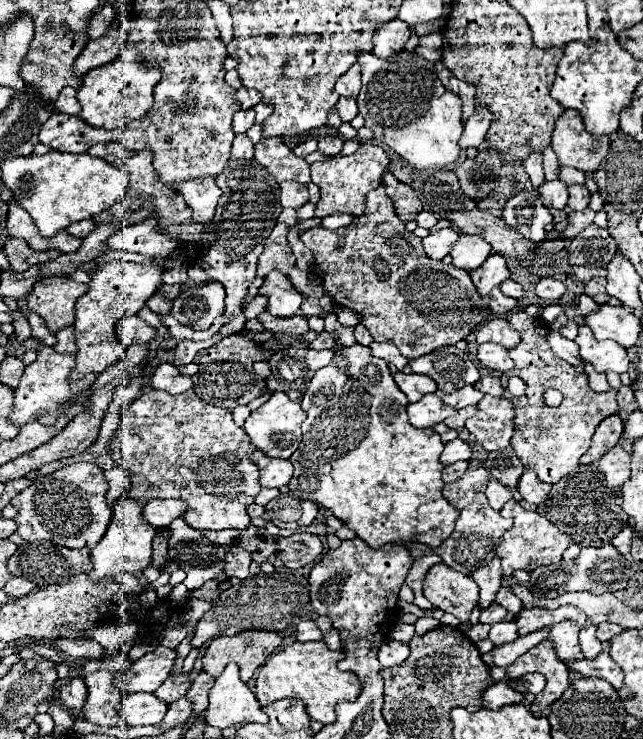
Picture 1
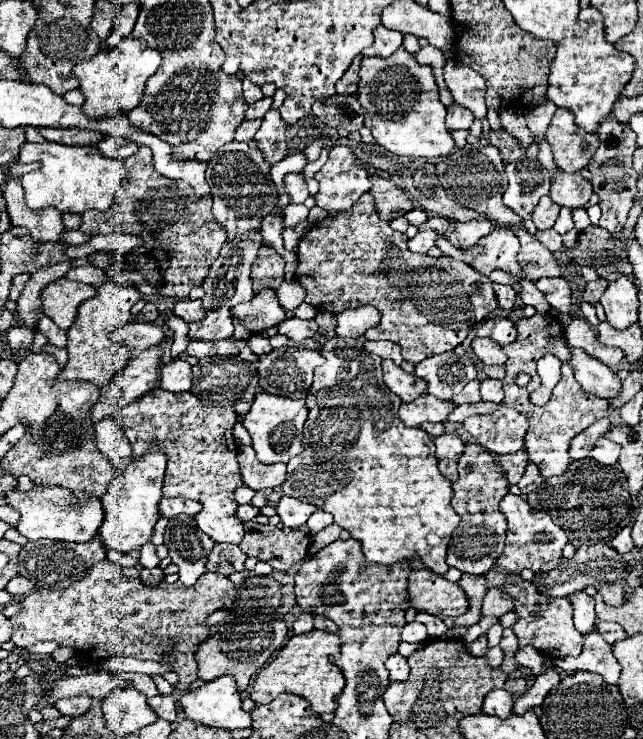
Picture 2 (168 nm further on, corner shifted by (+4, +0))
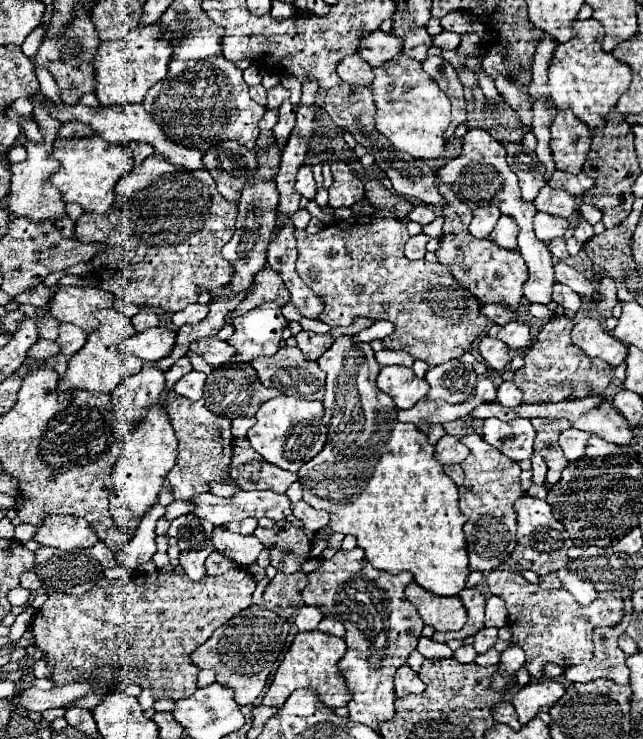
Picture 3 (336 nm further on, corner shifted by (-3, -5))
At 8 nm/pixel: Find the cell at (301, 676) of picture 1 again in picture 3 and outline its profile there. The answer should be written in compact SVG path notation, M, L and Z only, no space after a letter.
M320 631L298 633L294 637L290 649L286 651L262 703L268 707L282 707L292 691L306 687L306 689L314 689L320 695L322 703L326 703L330 709L348 705L350 703L350 687L346 687L346 679L338 667L338 661L342 659L344 653L346 653L346 643L340 637L326 635Z

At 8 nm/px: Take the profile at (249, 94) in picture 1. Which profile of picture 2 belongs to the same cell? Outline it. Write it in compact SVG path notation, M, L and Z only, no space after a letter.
M243 78L243 98L245 98L245 102L251 104L251 102L259 100L261 96L263 96L263 94L261 94L261 88L255 86L249 78Z

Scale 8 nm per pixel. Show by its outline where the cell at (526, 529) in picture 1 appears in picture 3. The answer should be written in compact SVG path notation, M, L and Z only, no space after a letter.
M524 495L514 503L514 509L518 513L518 533L516 533L516 549L512 551L512 559L524 569L538 573L540 577L564 567L568 563L566 551L572 547L572 541L566 529L562 527L562 523L554 519L552 507L542 499Z

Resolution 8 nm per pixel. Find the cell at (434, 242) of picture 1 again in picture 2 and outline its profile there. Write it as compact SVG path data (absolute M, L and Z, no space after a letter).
M423 230L415 238L409 240L409 250L419 252L419 254L427 254L435 246L437 238L439 238L439 234L435 230Z

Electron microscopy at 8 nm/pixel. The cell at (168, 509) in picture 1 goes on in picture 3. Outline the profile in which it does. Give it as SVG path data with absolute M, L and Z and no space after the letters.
M238 491L234 497L216 497L212 493L200 493L194 497L194 501L194 515L210 521L216 527L246 517L268 517L280 521L292 515L290 499L274 491Z

